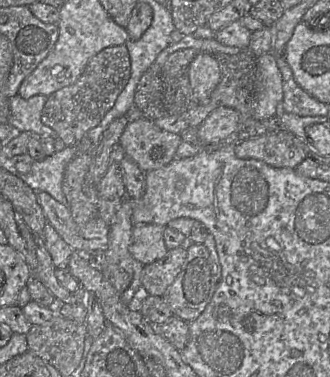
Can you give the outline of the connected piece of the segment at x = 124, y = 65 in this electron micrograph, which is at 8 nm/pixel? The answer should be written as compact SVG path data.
M124 44L104 48L89 60L75 83L48 96L41 114L42 123L57 132L65 147L77 145L115 105L130 75L131 61L127 46Z

